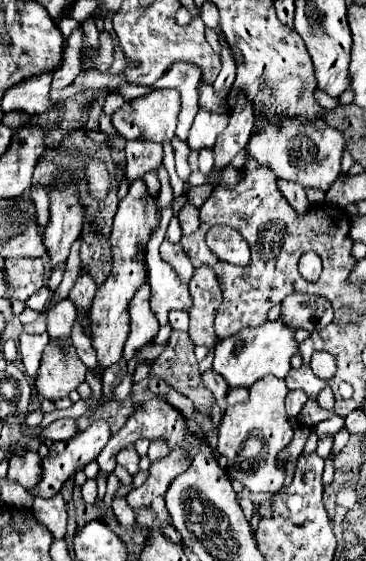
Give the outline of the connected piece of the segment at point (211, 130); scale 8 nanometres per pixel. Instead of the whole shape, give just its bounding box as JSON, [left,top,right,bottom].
[186,109,228,151]

